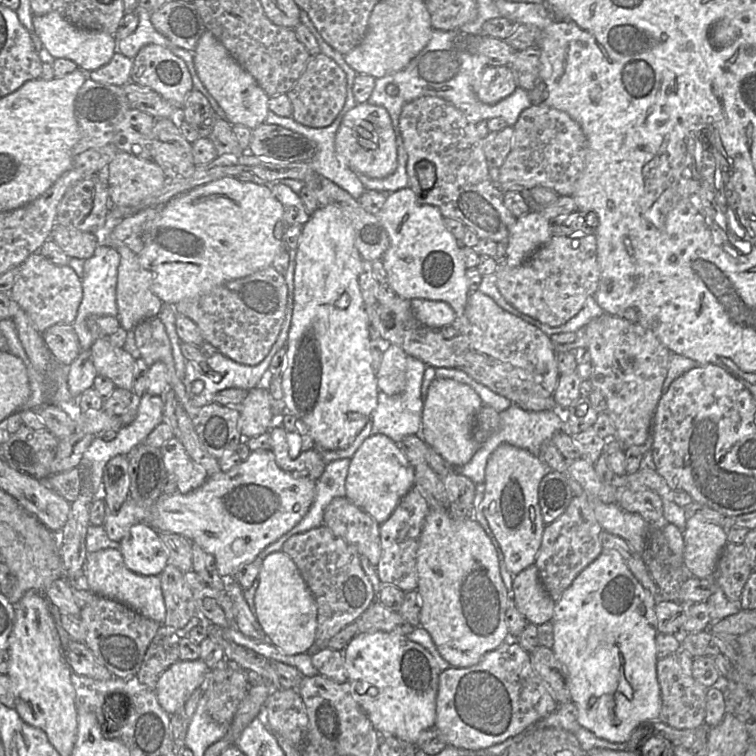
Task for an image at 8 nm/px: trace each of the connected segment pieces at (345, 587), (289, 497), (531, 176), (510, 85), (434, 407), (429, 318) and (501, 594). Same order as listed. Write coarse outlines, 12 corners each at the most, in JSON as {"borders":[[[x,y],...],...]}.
{"borders":[[[321,525],[291,536],[327,643],[375,600],[356,547]],[[270,449],[103,526],[182,535],[233,579],[301,521],[315,482]],[[531,104],[498,187],[571,195],[587,154],[580,125]],[[486,66],[475,83],[485,104],[510,95],[517,83],[509,66]],[[435,378],[420,435],[452,467],[481,445],[469,385]],[[415,298],[415,318],[439,330],[456,321],[444,301]],[[430,509],[420,627],[454,668],[509,635],[497,552],[473,518]]]}

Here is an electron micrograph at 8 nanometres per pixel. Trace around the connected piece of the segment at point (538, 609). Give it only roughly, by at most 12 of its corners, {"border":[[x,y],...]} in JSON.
{"border":[[535,564],[514,575],[512,596],[527,622],[552,619],[556,601]]}

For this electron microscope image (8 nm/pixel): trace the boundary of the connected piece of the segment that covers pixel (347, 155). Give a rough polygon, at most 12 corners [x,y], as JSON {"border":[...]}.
{"border":[[382,106],[343,117],[335,150],[355,172],[397,167],[396,134]]}

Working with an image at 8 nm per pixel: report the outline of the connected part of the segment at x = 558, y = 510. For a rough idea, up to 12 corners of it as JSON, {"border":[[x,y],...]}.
{"border":[[549,471],[538,487],[544,524],[563,514],[573,496],[567,478]]}

